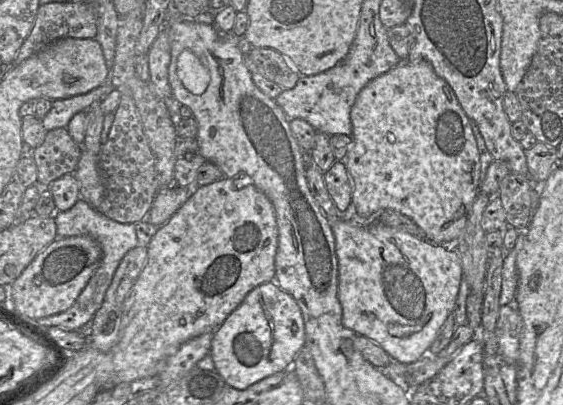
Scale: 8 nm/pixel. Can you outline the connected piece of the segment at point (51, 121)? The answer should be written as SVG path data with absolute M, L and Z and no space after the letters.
M108 82L88 93L52 100L51 108L41 120L46 131L66 128L70 119L78 112L85 111L93 103L99 102L111 89Z

